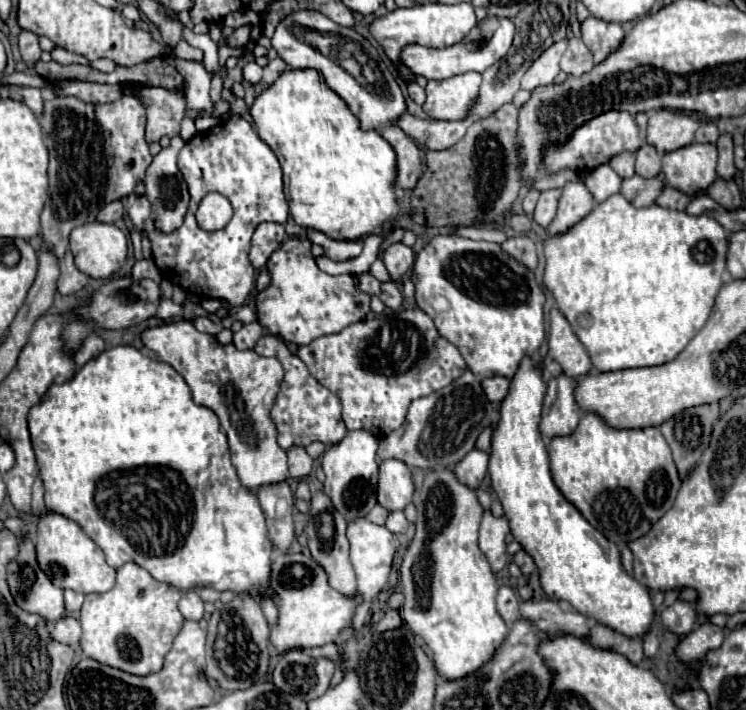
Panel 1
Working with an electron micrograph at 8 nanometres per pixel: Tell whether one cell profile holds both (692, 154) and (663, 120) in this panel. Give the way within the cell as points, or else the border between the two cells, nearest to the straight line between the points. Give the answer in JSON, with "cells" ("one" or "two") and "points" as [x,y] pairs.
{"cells":"two","points":[[662,156],[665,156],[667,153],[671,153],[671,151],[681,149],[681,147],[687,147],[687,145],[691,145],[691,143],[694,142]]}

